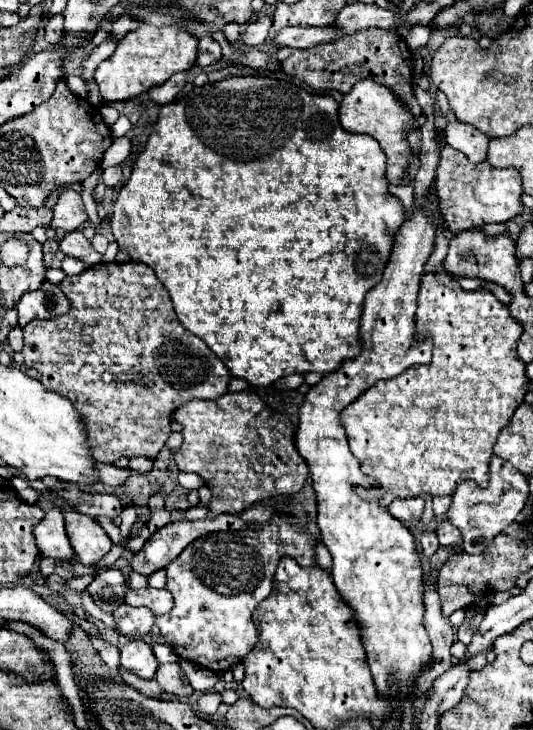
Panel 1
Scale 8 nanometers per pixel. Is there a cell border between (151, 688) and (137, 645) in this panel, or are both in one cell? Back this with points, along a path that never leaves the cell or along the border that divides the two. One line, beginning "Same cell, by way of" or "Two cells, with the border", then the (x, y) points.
Two cells, with the border (119, 665), (122, 665), (128, 672), (132, 672), (132, 674), (139, 676), (141, 679), (149, 680), (155, 678)

